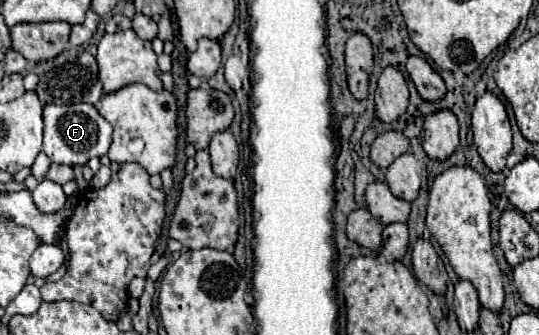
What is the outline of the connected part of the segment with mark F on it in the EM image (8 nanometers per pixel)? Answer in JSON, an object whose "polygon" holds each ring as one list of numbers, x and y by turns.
{"polygon":[[47,105,43,111,45,135,43,151,53,163,61,165,85,165,91,157,103,157,111,145,113,127,99,115,93,105]]}

